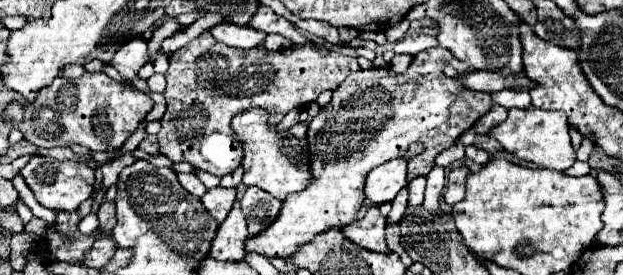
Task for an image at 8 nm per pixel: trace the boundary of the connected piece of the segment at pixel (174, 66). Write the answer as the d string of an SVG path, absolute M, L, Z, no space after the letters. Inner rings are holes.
M203 31L197 39L193 39L169 57L165 89L167 111L161 119L163 129L157 135L159 151L175 163L187 161L195 169L203 169L217 177L233 173L243 157L243 145L241 141L237 141L237 135L231 129L231 119L237 113L243 113L251 107L263 107L269 113L269 123L277 125L291 109L307 107L309 103L313 103L321 91L335 91L353 71L357 71L357 59L337 53L337 49L331 49L331 55L321 55L313 47L295 45L283 51L267 51L263 47L243 51L223 45L209 31Z

